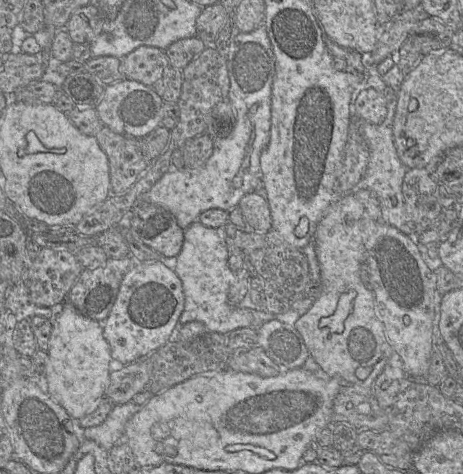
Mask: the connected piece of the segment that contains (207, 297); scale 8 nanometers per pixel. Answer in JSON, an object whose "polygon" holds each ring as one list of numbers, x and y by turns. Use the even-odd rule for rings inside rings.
{"polygon":[[199,220,184,230,184,242,176,257,176,274,182,282,185,297,184,310,179,322,184,325,191,321,202,322,208,331,228,335,242,327,258,329,275,315,264,310,235,307,229,304,229,293,235,272,228,263,229,249,220,231,204,226]]}

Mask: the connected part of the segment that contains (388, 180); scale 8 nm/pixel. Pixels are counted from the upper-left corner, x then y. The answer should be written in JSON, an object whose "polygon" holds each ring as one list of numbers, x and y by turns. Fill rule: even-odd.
{"polygon":[[386,85,384,95,387,98,387,113,381,124,372,124,361,121,362,135,369,148,369,161,366,172,356,188,370,190,378,199,381,208,382,221,397,228,410,237,415,237,413,225,407,217,402,194,402,184,406,171,405,165,400,161,393,139,393,119,397,106,396,92]]}

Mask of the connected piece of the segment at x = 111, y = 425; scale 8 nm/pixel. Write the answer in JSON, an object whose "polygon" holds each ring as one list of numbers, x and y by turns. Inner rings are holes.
{"polygon":[[132,401,114,405,103,423,83,430,83,437,110,451,120,440,128,421,141,407]]}

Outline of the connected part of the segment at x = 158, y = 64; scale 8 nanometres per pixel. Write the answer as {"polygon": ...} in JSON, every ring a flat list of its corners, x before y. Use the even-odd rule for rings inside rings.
{"polygon":[[140,46,122,58,121,71,123,78,154,87,168,66,165,50]]}

